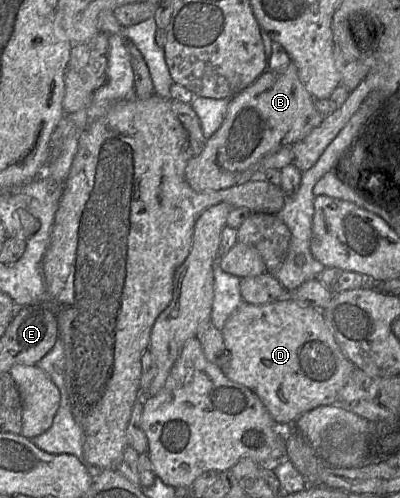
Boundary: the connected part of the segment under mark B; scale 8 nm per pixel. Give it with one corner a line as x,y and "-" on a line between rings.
291,62
282,72
267,69
251,85
230,99
225,119
220,128
210,136
202,152
189,159
185,179
197,191
218,191
250,180
254,169
263,158
284,146
303,140
318,127
323,116
315,106
315,99
299,78
296,65

